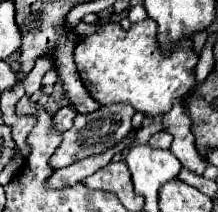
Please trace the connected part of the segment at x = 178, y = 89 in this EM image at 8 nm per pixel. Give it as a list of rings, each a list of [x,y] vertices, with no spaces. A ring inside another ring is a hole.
[[[152,18],[136,22],[130,30],[122,30],[118,22],[110,22],[98,28],[96,34],[86,36],[74,50],[74,62],[78,74],[100,104],[128,102],[136,112],[150,118],[164,116],[176,98],[182,98],[196,86],[194,68],[198,64],[198,52],[190,38],[180,38],[170,54],[164,54],[158,46],[158,30]]]

